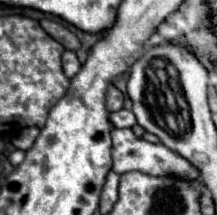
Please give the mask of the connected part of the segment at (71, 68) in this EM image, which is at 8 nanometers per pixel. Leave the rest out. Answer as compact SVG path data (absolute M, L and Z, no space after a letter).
M66 50L66 52L64 52L62 64L64 64L64 72L66 72L68 78L76 76L78 70L80 70L80 66L82 66L80 60L78 60L78 56L76 56L76 52L72 52L72 50Z

